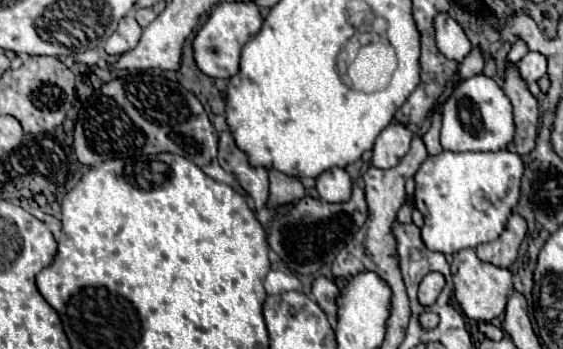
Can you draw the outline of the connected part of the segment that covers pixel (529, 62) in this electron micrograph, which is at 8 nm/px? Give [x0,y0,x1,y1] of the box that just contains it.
[518,52,546,84]

